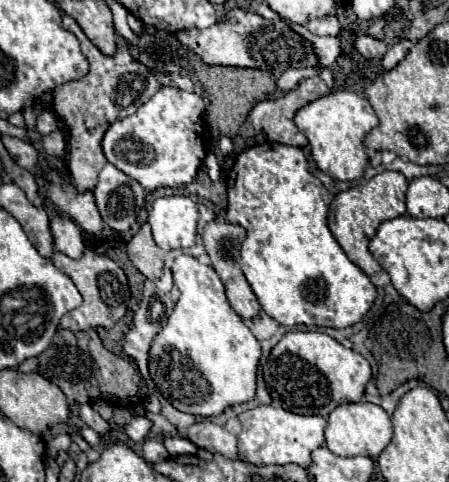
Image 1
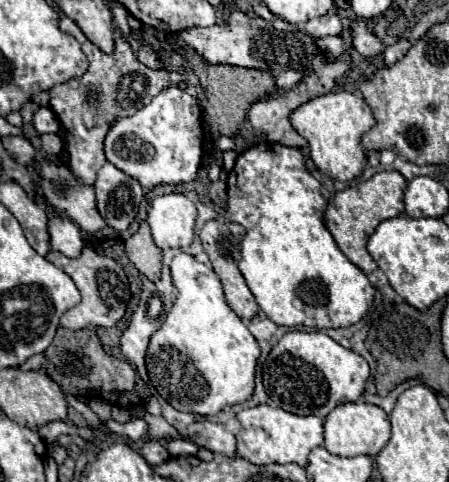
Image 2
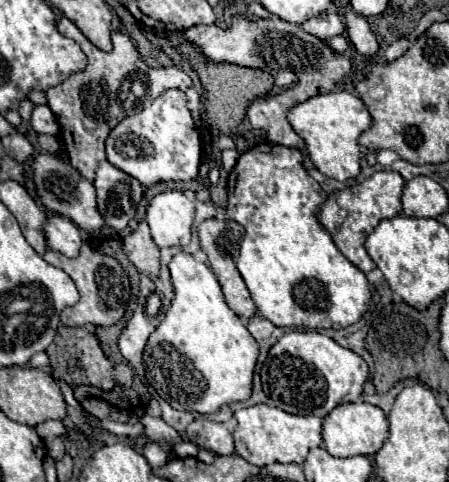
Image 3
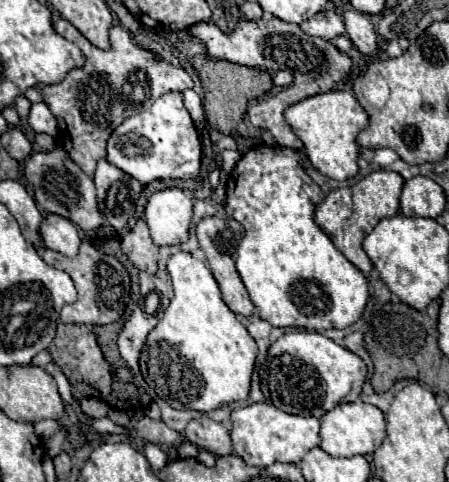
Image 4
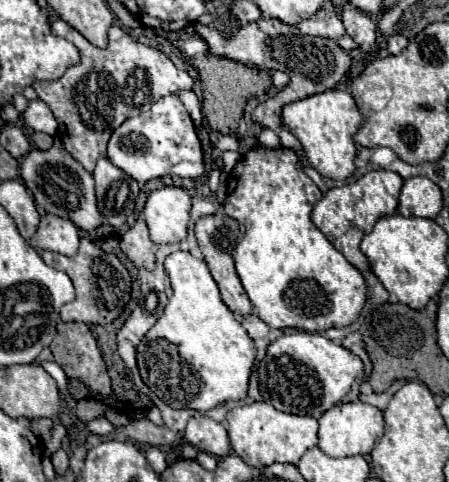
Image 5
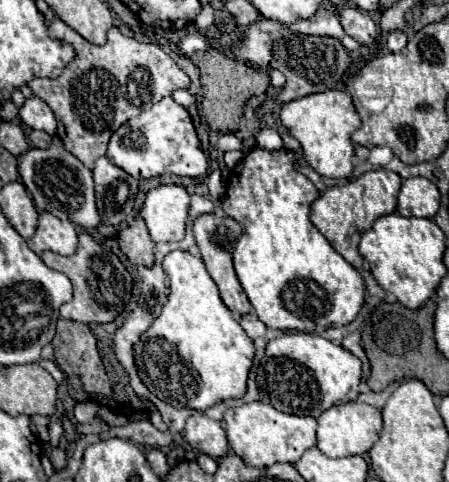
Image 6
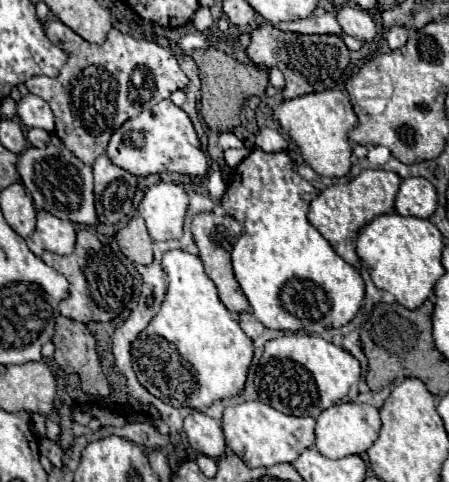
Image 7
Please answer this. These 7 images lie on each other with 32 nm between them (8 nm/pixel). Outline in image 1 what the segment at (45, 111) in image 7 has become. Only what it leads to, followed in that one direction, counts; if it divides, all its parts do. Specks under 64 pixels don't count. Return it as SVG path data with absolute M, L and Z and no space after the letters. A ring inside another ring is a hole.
M42 110L42 112L38 114L38 118L36 118L36 130L38 130L40 134L50 134L50 132L58 130L58 118L56 118L56 114L54 114L54 118L52 118L52 112Z

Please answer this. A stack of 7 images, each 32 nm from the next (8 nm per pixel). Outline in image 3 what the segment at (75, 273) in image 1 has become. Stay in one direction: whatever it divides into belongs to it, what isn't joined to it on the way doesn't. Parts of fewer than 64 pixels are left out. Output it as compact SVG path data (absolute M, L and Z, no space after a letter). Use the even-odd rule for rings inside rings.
M82 244L80 254L76 258L68 258L68 256L54 252L54 250L46 250L42 258L48 264L64 270L74 280L74 284L80 292L78 304L62 310L62 314L60 314L62 324L68 324L68 326L86 326L86 324L110 326L124 316L126 304L130 300L130 280L128 280L126 270L120 266L120 262L116 258L100 254L90 244Z

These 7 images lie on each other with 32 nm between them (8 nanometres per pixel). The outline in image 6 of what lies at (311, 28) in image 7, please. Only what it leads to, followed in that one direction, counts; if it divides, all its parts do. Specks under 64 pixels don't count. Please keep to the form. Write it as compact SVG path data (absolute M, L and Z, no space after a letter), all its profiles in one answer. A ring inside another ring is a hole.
M318 8L314 16L306 18L306 20L298 20L294 24L282 24L284 28L290 28L294 32L300 34L316 34L316 36L334 36L334 38L342 38L344 30L336 18L334 12L328 12L324 8Z

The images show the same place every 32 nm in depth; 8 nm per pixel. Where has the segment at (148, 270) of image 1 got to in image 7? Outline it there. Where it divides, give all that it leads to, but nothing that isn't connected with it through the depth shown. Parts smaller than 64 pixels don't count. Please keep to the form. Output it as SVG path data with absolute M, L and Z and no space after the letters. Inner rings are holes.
M132 216L128 226L116 230L116 242L128 260L138 264L152 262L152 240L140 216Z

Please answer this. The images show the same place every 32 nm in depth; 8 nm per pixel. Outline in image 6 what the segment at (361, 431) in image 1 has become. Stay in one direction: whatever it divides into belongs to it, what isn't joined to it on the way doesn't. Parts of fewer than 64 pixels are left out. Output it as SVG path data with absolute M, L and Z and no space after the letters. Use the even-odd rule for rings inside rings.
M346 402L346 404L336 404L328 410L324 410L318 418L318 430L316 430L316 446L322 454L328 458L344 458L344 456L354 456L354 454L366 454L372 444L378 440L382 430L382 416L380 410L362 404L362 402Z

